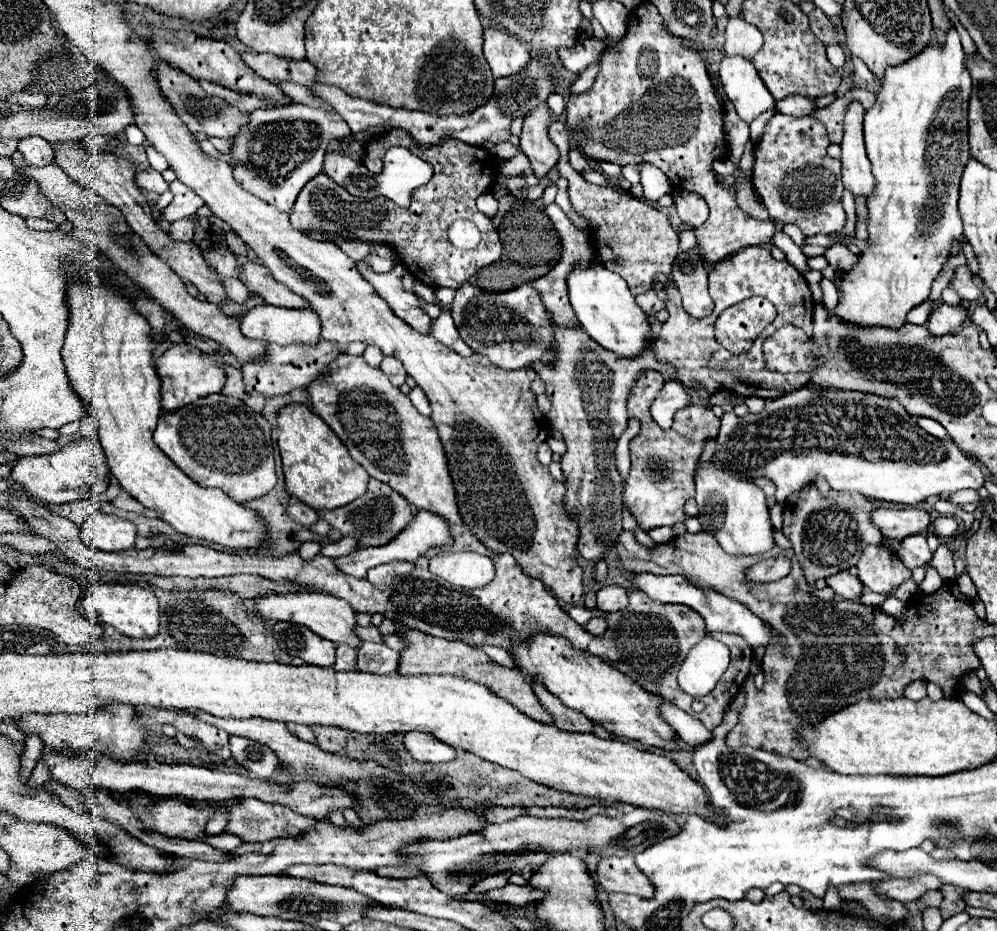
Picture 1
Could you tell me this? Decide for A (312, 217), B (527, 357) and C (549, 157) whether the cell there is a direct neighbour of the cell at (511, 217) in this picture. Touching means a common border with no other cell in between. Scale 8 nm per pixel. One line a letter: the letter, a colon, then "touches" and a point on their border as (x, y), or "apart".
A: touches (496, 260)
B: touches (499, 291)
C: apart

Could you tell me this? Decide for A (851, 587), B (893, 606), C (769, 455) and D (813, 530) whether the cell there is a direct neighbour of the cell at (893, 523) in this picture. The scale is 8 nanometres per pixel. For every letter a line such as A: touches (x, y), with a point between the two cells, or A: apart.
A: apart
B: apart
C: touches (901, 506)
D: touches (876, 524)

